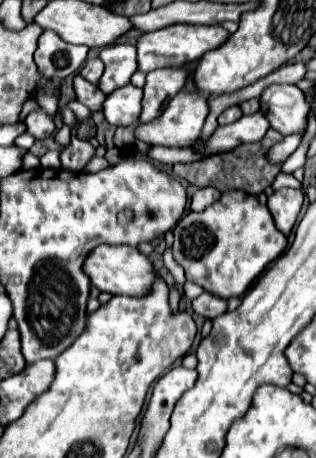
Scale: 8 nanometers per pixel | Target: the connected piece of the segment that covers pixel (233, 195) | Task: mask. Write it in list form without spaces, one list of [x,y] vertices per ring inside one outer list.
[[[224,192],[204,212],[188,212],[174,226],[174,260],[184,268],[186,280],[224,300],[242,296],[248,286],[276,260],[288,240],[276,228],[270,210],[246,192]]]

